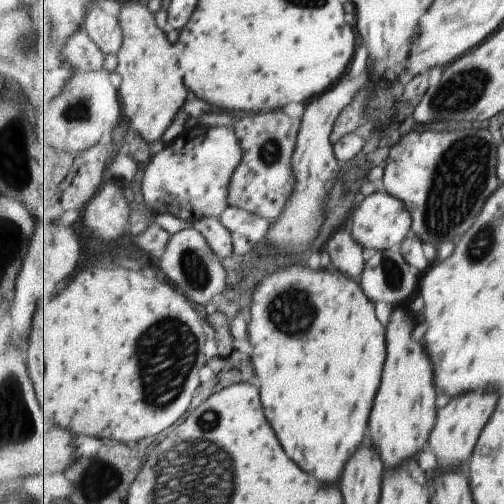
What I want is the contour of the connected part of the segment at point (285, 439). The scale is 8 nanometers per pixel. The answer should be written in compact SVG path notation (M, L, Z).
M293 264L287 268L275 270L266 274L252 290L253 300L251 300L251 322L248 322L249 342L253 344L253 364L257 368L256 382L261 382L261 398L265 404L265 414L269 416L269 420L273 420L273 428L281 440L281 444L285 446L285 450L289 452L289 456L293 456L293 460L297 460L297 464L301 464L301 468L305 468L309 474L315 474L315 478L319 478L323 484L327 482L335 482L347 460L351 458L351 454L355 454L355 450L361 446L363 438L365 438L365 430L367 430L367 422L373 410L373 400L377 396L377 390L381 386L381 376L383 376L383 364L387 358L387 338L385 332L388 332L387 325L381 324L375 318L375 302L373 302L364 291L360 281L346 275L332 267L326 269L313 270L309 266L301 266L301 264Z

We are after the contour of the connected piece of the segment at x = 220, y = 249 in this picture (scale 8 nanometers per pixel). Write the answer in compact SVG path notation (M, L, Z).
M203 217L191 222L207 239L213 252L221 258L229 258L234 253L234 244L228 228L217 217Z

